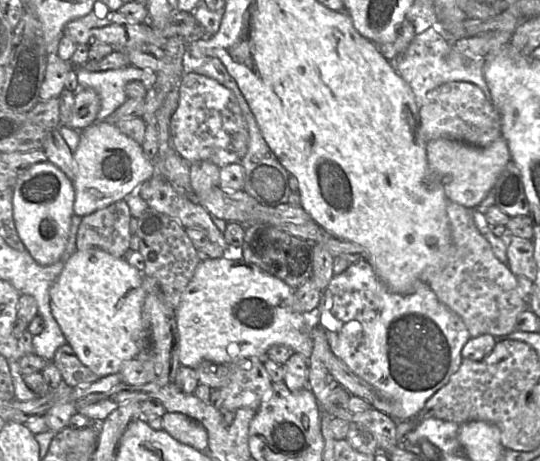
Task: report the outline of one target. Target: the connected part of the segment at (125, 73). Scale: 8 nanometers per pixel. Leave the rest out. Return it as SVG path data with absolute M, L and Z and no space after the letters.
M129 65L106 71L77 70L80 80L79 91L85 88L95 90L100 98L100 109L96 121L105 121L118 107L126 102L125 87L130 81L154 83L157 74L149 69Z

